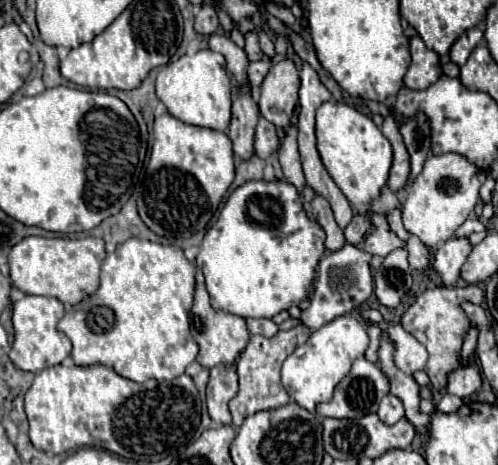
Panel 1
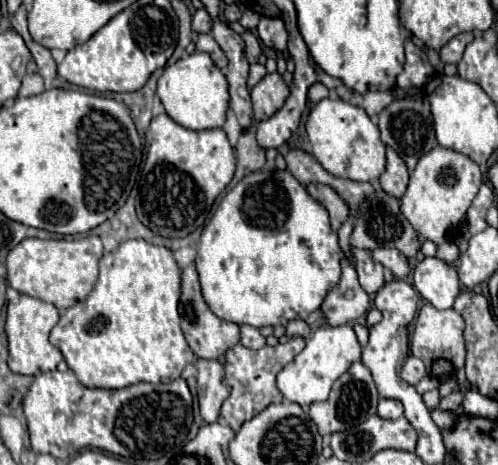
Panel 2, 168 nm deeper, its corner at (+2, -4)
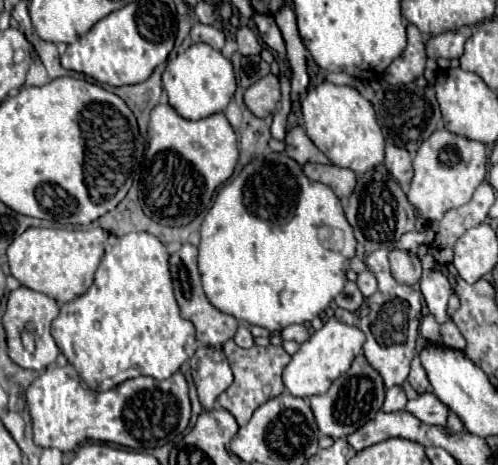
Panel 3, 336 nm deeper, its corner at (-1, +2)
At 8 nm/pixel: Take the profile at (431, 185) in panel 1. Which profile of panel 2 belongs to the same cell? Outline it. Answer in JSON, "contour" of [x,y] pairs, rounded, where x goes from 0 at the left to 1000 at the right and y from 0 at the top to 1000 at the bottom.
{"contour":[[[876,314],[843,340],[839,357],[823,374],[819,409],[803,430],[803,452],[843,508],[888,525],[904,512],[908,495],[920,490],[920,477],[944,447],[964,400],[968,366],[960,361],[960,353],[952,353],[944,340],[916,323]]]}

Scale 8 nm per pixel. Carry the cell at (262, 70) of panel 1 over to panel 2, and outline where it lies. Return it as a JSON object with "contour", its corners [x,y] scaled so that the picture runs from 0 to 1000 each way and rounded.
{"contour":[[[506,138],[502,142],[502,163],[498,163],[498,185],[514,185],[526,168],[534,163],[534,146],[526,138]]]}

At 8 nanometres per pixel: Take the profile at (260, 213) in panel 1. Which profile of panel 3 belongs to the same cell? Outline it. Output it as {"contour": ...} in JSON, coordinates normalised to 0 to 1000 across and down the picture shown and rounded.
{"contour":[[[560,327],[552,344],[512,335],[480,378],[436,413],[404,482],[400,585],[408,628],[436,667],[536,705],[540,714],[568,710],[584,697],[612,697],[641,680],[689,624],[713,533],[709,490],[697,482],[685,430],[665,404],[620,387],[608,361],[572,327]]]}

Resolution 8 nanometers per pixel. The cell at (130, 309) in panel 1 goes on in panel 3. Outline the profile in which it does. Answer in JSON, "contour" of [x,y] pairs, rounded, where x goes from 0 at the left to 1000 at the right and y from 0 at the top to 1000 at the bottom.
{"contour":[[[259,499],[231,529],[211,538],[199,581],[191,585],[187,615],[159,641],[122,658],[118,680],[102,697],[102,718],[143,787],[187,839],[223,839],[243,822],[275,809],[307,809],[331,817],[376,778],[392,753],[392,705],[380,688],[363,684],[359,658],[347,637],[347,606],[339,589],[339,546],[319,512],[295,499]]]}

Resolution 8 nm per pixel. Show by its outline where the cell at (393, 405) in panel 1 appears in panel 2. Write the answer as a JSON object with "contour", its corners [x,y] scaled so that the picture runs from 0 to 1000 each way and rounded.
{"contour":[[[763,860],[759,869],[759,895],[771,903],[795,903],[811,890],[811,877],[799,860]]]}

